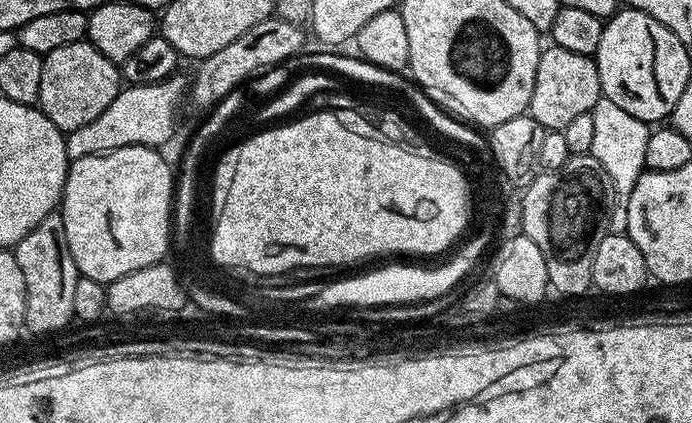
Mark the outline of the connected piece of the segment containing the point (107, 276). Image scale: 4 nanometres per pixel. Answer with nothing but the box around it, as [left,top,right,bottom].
[58,146,174,286]

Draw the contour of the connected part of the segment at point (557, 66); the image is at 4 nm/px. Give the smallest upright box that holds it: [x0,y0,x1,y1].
[528,46,601,130]

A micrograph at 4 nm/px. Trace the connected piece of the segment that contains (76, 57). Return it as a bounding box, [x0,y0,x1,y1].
[38,39,121,134]

